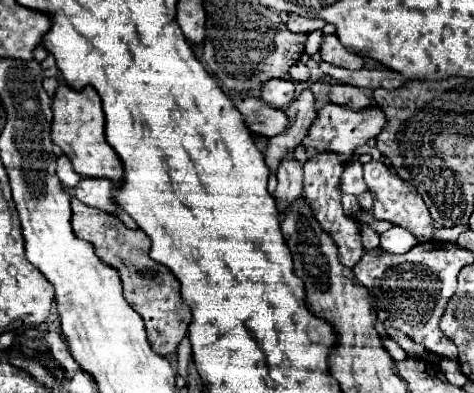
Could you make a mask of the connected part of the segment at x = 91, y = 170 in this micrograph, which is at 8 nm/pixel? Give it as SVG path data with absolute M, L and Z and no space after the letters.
M61 83L53 95L53 123L51 123L51 139L61 151L71 159L73 169L83 177L107 177L113 181L123 179L123 165L113 147L109 147L105 139L105 119L101 109L101 99L93 87L73 89Z

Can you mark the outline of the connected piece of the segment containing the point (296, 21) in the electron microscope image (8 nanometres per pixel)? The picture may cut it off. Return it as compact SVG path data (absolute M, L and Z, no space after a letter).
M289 13L289 21L287 21L287 29L295 31L295 33L311 33L315 29L323 29L325 21L323 19L307 19L301 17L297 13Z

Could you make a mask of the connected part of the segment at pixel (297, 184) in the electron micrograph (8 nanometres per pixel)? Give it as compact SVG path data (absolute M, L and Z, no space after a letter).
M287 151L283 161L279 163L277 179L279 185L275 189L275 199L279 201L279 209L283 211L303 191L303 165L291 151Z

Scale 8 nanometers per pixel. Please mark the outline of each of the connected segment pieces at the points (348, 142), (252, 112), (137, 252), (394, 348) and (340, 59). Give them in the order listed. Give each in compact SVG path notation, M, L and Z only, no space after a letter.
M327 103L325 107L321 107L317 111L317 119L311 123L309 133L303 139L303 145L307 149L307 155L315 155L317 151L333 151L333 153L343 155L343 159L349 161L355 147L365 145L369 139L377 137L381 133L381 129L385 127L385 123L387 123L385 113L377 105L365 107L363 111L355 111L349 107L339 107L339 105Z
M237 99L235 107L239 113L245 117L245 123L251 133L265 135L265 137L275 137L291 125L291 119L285 115L285 111L269 107L263 99Z
M71 199L71 209L73 209L71 225L77 237L93 243L97 255L103 261L107 261L107 265L119 271L123 283L123 295L127 303L143 317L147 329L147 341L151 343L153 351L163 357L171 357L177 351L175 341L181 343L181 339L187 335L187 325L191 321L189 307L181 303L179 281L173 277L173 273L167 267L155 263L149 257L151 241L141 229L129 229L115 215L83 205L77 199Z
M382 337L382 343L385 345L385 349L389 351L389 355L391 355L395 361L403 361L403 359L407 357L407 353L405 353L395 341L391 341L391 339L383 339Z
M325 35L319 53L321 53L321 59L331 65L339 65L339 67L347 67L347 69L361 69L363 67L363 57L357 53L345 51L345 47L337 39L337 35Z

